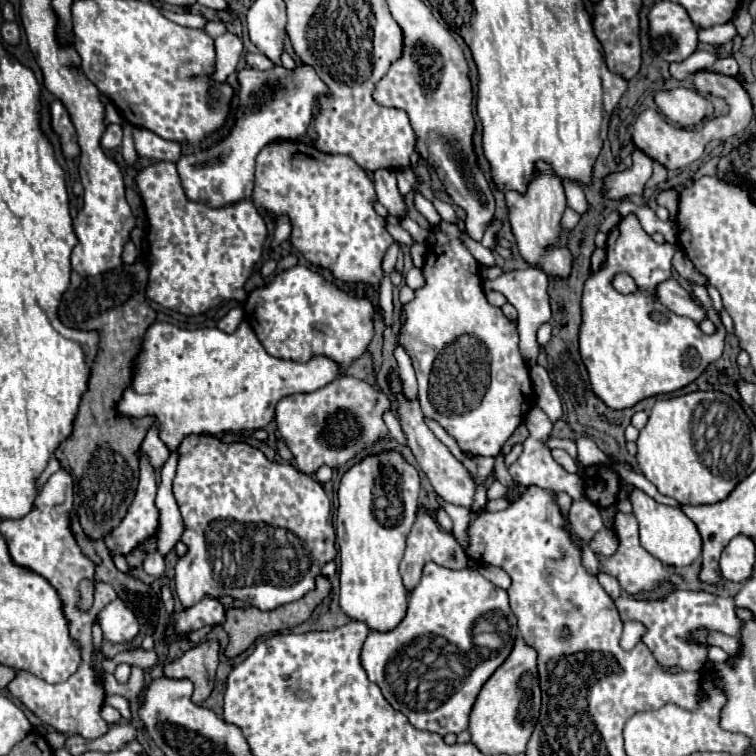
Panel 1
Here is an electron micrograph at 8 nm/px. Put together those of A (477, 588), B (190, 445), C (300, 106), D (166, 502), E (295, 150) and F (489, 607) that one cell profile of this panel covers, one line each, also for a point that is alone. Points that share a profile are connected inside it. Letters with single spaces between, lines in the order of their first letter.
A F
B
C
D
E

